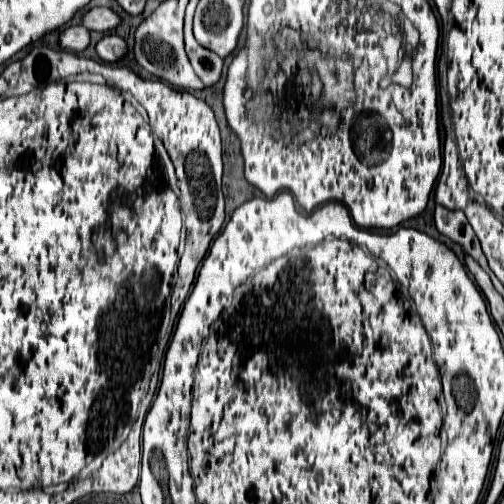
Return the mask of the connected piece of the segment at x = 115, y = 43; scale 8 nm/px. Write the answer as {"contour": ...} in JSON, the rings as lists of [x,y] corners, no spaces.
{"contour":[[[111,34],[111,36],[103,36],[97,44],[95,44],[95,52],[101,60],[105,62],[115,62],[119,60],[125,52],[127,52],[127,46],[123,42],[123,38]]]}

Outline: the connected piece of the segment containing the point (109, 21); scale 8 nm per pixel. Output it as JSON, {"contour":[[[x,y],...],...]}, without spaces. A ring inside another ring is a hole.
{"contour":[[[91,8],[83,12],[81,16],[81,26],[87,30],[97,30],[97,32],[107,32],[119,24],[119,18],[113,10],[109,8]]]}

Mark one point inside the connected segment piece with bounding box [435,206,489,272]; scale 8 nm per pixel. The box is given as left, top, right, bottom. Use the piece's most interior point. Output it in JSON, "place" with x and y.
{"place":[451,223]}

